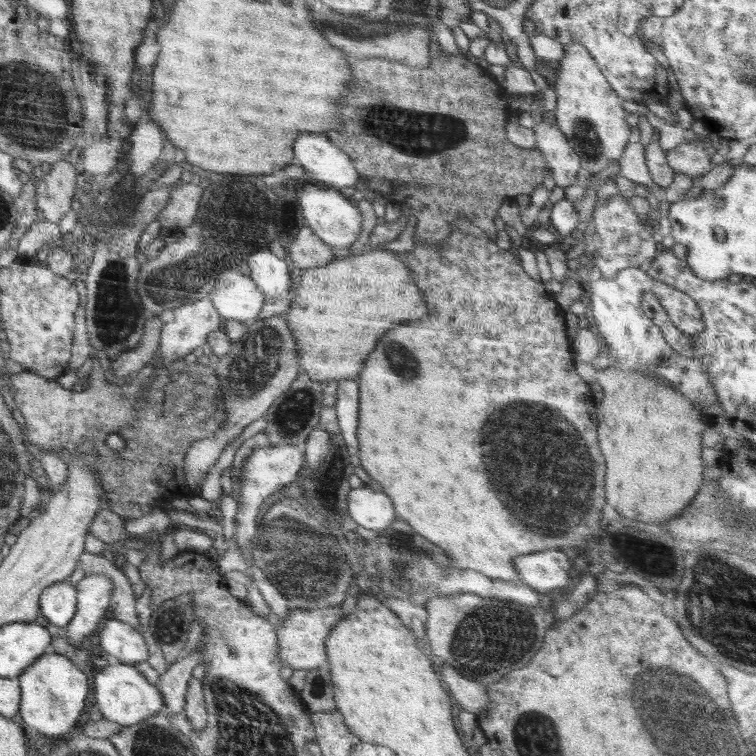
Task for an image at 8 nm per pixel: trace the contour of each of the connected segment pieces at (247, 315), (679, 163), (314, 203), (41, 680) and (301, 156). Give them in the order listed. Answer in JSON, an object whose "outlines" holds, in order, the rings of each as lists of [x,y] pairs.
{"outlines":[[[[226,270],[216,280],[209,295],[213,307],[225,319],[252,321],[269,300],[249,277],[238,270]]],[[[673,148],[666,151],[667,163],[676,172],[682,172],[697,181],[703,174],[713,171],[715,166],[710,162],[708,153],[704,154],[704,148]]],[[[308,184],[300,190],[298,200],[302,206],[302,214],[306,218],[306,226],[310,227],[316,236],[332,248],[350,247],[360,236],[362,213],[351,198],[345,197],[336,190],[330,190],[330,188],[316,188]]],[[[45,652],[24,670],[18,680],[21,688],[19,712],[23,718],[24,726],[35,728],[40,734],[47,737],[59,737],[62,734],[74,732],[74,724],[82,714],[82,710],[86,706],[88,692],[90,692],[88,678],[83,671],[72,664],[66,656]]],[[[300,134],[294,142],[294,156],[312,178],[332,188],[362,183],[350,157],[322,134]]]]}

